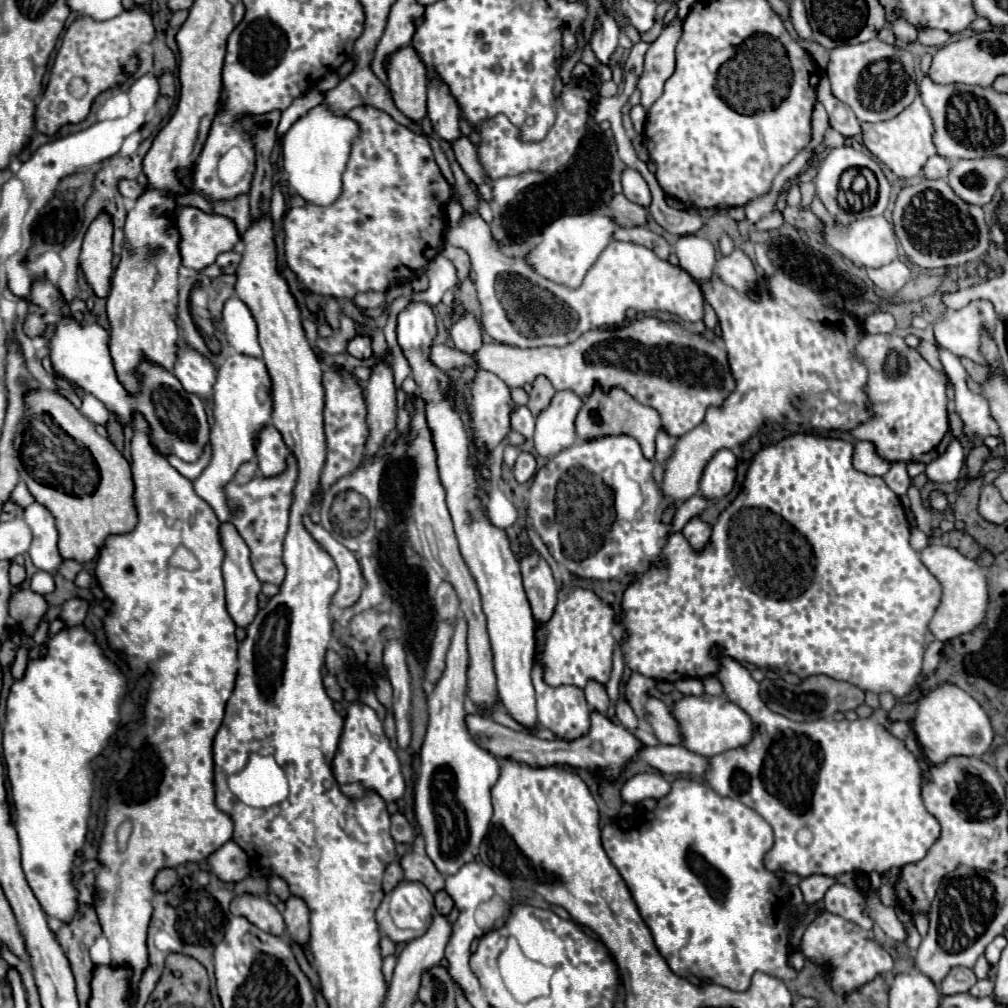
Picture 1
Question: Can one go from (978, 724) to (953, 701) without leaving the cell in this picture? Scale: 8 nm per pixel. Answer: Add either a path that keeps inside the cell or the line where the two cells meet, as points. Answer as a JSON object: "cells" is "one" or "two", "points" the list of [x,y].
{"cells":"one","points":[[965,711]]}

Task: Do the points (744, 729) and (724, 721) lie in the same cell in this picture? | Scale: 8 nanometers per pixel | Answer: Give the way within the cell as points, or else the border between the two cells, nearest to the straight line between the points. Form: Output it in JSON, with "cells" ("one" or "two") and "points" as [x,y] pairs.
{"cells":"one","points":[[734,732]]}

